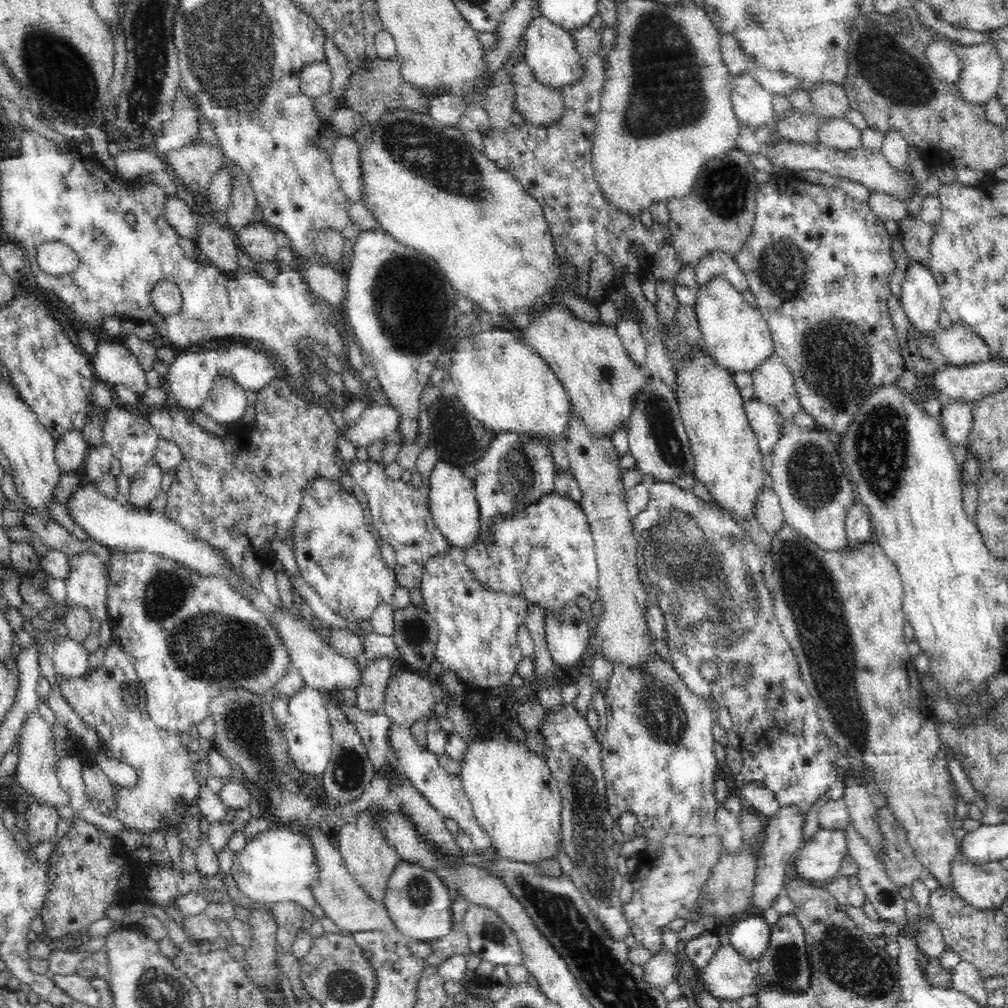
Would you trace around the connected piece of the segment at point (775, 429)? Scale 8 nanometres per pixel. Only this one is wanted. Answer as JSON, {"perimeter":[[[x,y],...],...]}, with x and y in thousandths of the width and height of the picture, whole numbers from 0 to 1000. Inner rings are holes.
{"perimeter":[[[751,396],[739,401],[739,412],[744,425],[750,432],[754,448],[757,452],[765,451],[774,431],[775,422],[780,419],[766,404],[759,403]]]}

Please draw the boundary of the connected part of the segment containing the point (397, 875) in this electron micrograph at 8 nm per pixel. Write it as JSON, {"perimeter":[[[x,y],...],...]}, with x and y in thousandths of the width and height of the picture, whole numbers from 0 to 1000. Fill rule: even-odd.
{"perimeter":[[[397,854],[384,879],[381,896],[392,914],[393,923],[403,931],[432,937],[453,922],[449,915],[449,890],[433,867]]]}

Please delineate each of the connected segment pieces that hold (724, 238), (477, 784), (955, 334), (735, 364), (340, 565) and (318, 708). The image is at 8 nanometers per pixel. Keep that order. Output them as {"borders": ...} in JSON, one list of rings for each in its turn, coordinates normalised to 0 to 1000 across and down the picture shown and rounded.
{"borders":[[[[730,148],[703,159],[683,194],[662,200],[666,238],[679,264],[690,266],[700,253],[722,253],[728,258],[732,254],[749,217],[753,184],[749,180],[749,170],[741,153]]],[[[485,726],[465,740],[453,771],[457,774],[461,788],[468,799],[470,813],[476,817],[480,826],[486,829],[496,850],[512,857],[526,857],[529,860],[553,852],[560,839],[557,826],[559,790],[553,774],[535,748],[499,727]]],[[[952,320],[933,326],[927,340],[939,363],[950,365],[981,358],[981,346],[976,337]]],[[[710,277],[709,280],[704,281],[704,284],[693,288],[691,302],[688,305],[690,305],[692,310],[693,325],[700,339],[700,344],[702,344],[703,354],[710,359],[711,363],[714,363],[725,371],[746,371],[753,368],[758,361],[762,361],[768,355],[769,341],[763,327],[762,319],[750,304],[747,303],[744,296],[728,288],[722,279]]],[[[315,474],[305,484],[301,492],[301,499],[297,508],[296,519],[293,524],[293,554],[297,565],[305,579],[321,594],[321,597],[343,615],[354,618],[367,615],[372,604],[381,597],[388,597],[393,579],[392,568],[386,566],[381,560],[377,543],[369,532],[364,521],[364,507],[359,494],[347,490],[335,478]]],[[[302,679],[290,692],[287,692],[285,705],[288,714],[282,720],[281,727],[287,739],[286,750],[298,764],[319,768],[328,753],[330,730],[327,711],[318,686]]]]}

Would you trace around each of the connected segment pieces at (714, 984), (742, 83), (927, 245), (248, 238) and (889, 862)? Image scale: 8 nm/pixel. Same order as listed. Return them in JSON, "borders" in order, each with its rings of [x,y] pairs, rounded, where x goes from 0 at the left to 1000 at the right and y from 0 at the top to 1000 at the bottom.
{"borders":[[[[723,938],[715,939],[704,956],[695,963],[698,982],[713,994],[730,995],[746,985],[748,964],[744,955]]],[[[740,71],[725,77],[726,101],[730,115],[736,122],[752,129],[767,118],[765,90],[752,83]]],[[[902,212],[891,222],[895,230],[896,245],[904,259],[922,268],[928,226],[913,216],[906,218],[904,215]]],[[[262,220],[248,221],[237,232],[236,243],[253,261],[273,259],[274,249],[277,245],[273,228]]],[[[881,801],[870,804],[870,810],[873,822],[879,828],[878,866],[892,881],[904,879],[910,872],[916,871],[917,865],[900,835],[900,825]]]]}

